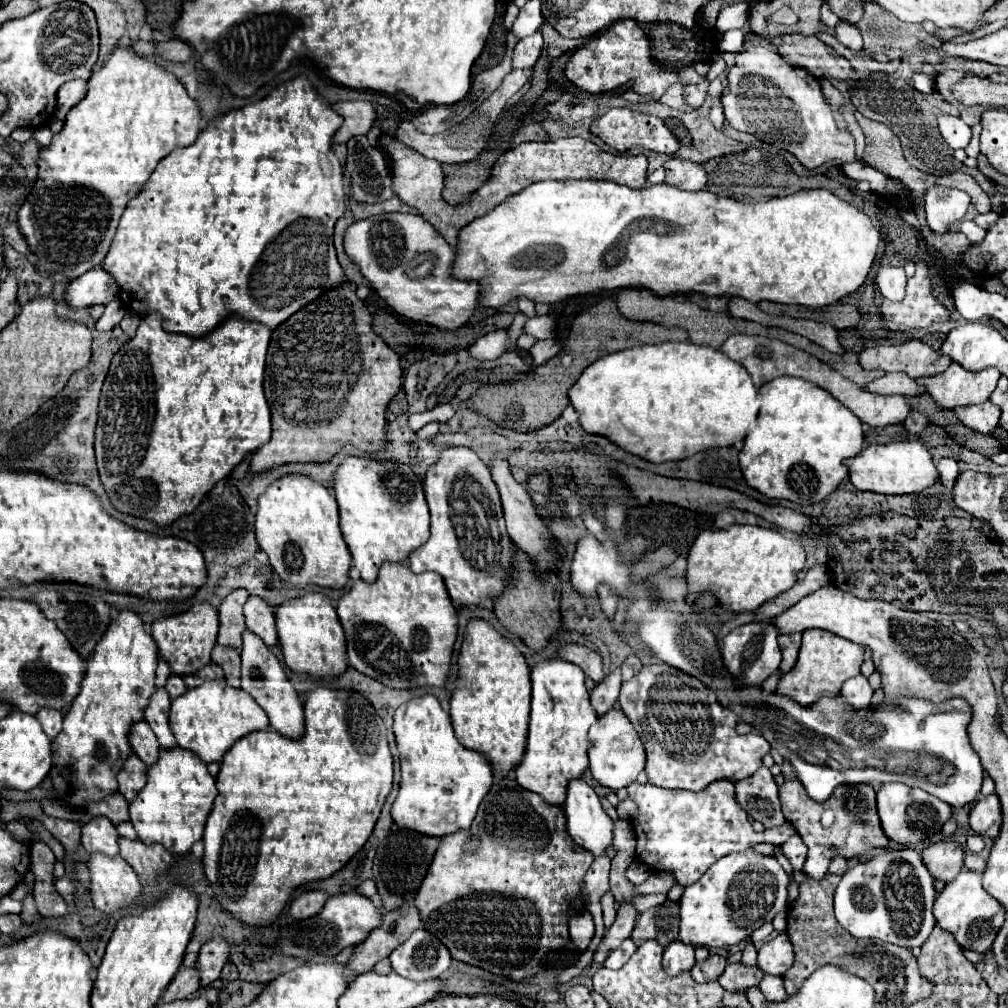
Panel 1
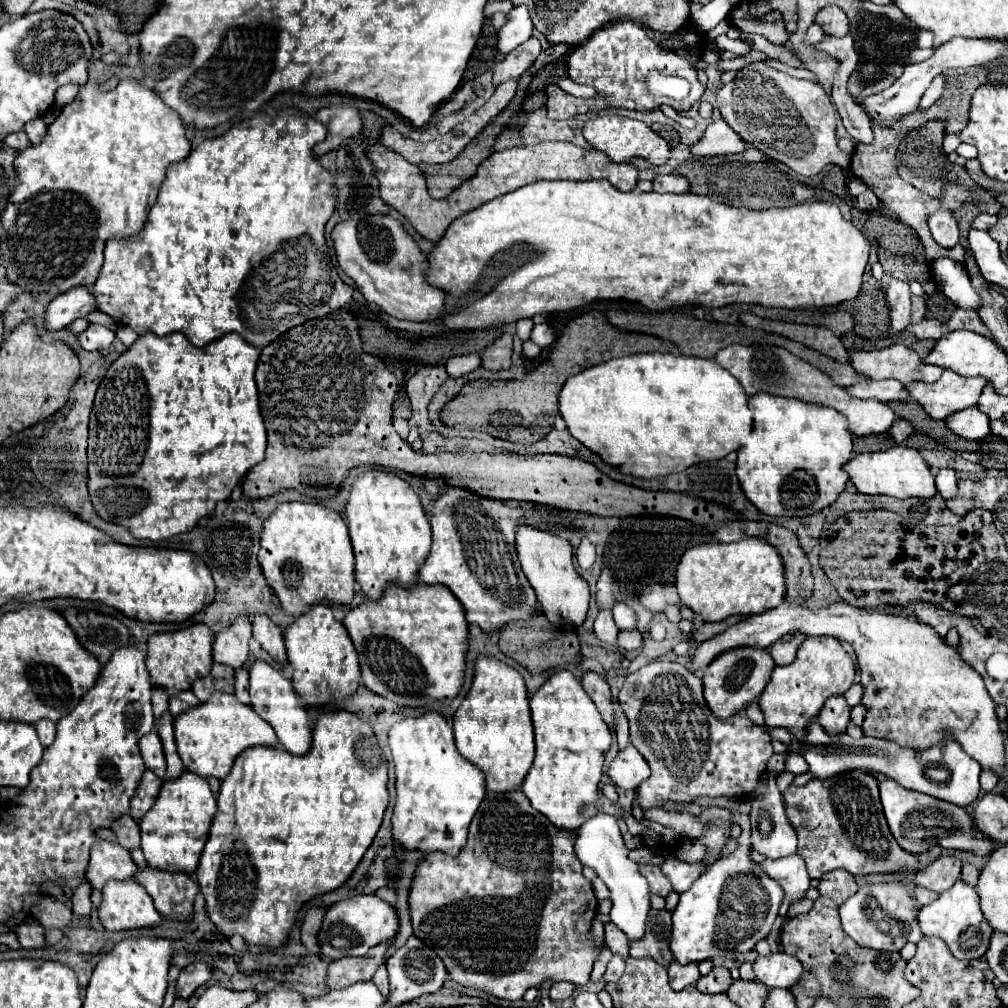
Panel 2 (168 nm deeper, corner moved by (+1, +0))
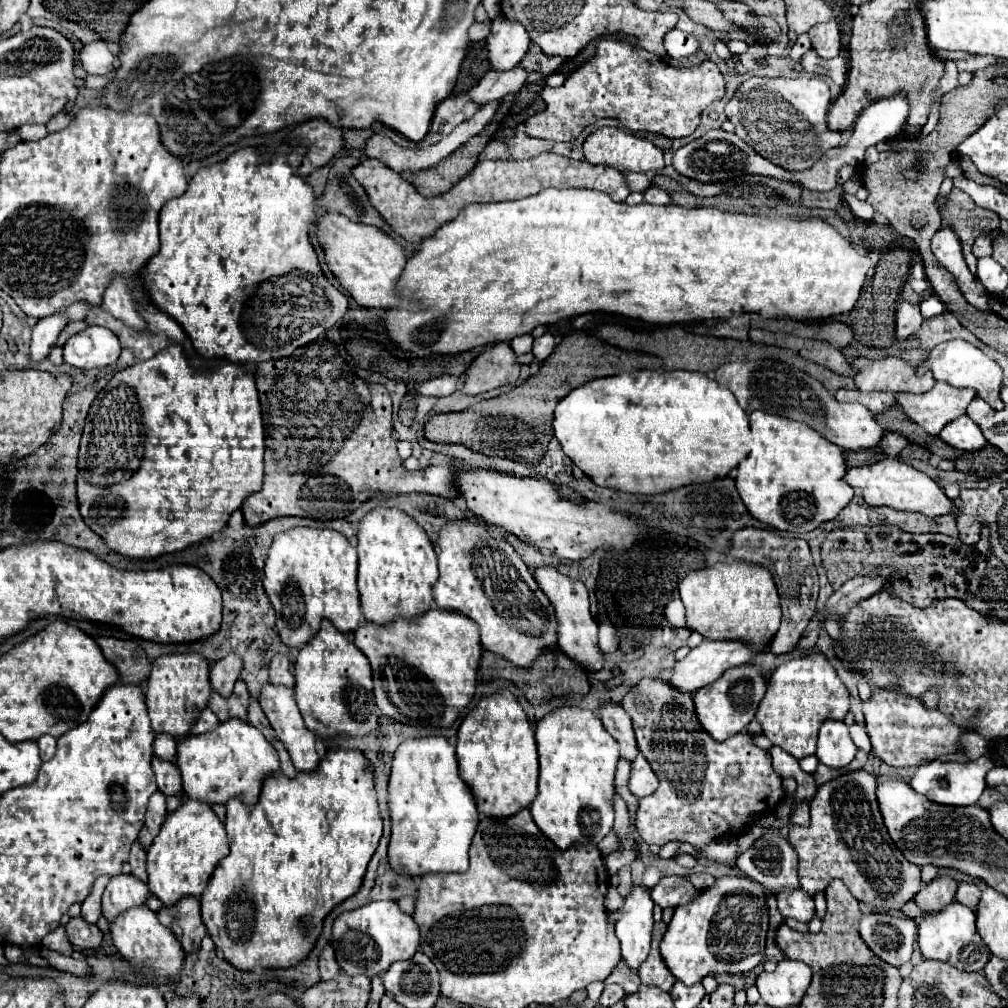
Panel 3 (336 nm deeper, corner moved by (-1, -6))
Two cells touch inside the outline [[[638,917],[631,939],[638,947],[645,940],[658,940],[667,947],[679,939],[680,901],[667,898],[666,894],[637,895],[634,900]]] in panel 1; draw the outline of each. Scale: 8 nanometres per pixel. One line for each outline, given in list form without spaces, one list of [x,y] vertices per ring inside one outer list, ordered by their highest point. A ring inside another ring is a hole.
[[[662,893],[637,895],[634,900],[634,905],[637,913],[640,913],[641,911],[650,910],[651,907],[663,904],[667,899],[667,895]]]
[[[667,899],[663,904],[638,913],[631,939],[638,947],[645,940],[658,940],[667,947],[679,939],[680,901]]]

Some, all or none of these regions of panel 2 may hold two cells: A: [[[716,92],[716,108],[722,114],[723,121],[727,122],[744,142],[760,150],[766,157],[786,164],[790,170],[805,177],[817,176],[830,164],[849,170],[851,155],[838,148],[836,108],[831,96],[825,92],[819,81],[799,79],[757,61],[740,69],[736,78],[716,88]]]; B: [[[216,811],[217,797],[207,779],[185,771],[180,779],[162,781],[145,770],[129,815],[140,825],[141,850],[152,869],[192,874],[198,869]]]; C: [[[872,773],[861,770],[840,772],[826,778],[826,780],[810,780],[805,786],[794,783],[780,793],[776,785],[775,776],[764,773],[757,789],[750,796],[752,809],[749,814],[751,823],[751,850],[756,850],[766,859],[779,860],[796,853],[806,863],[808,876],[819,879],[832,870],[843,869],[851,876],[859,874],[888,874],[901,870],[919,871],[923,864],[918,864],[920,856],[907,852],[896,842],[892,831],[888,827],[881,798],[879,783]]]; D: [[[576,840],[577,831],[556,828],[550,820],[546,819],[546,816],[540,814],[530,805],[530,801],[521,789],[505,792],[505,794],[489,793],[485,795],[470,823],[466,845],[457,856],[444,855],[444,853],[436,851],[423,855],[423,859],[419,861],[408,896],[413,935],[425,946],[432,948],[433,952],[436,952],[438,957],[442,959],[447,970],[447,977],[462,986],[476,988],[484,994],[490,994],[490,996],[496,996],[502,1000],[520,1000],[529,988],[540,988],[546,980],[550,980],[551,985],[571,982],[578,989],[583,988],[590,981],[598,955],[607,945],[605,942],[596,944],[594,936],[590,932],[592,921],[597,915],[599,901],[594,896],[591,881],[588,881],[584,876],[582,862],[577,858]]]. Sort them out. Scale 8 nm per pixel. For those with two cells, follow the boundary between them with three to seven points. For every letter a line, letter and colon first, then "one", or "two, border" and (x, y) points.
A: one
B: two, border (163, 781), (155, 801), (138, 822)
C: two, border (783, 793), (784, 812), (797, 837), (797, 852)
D: one

